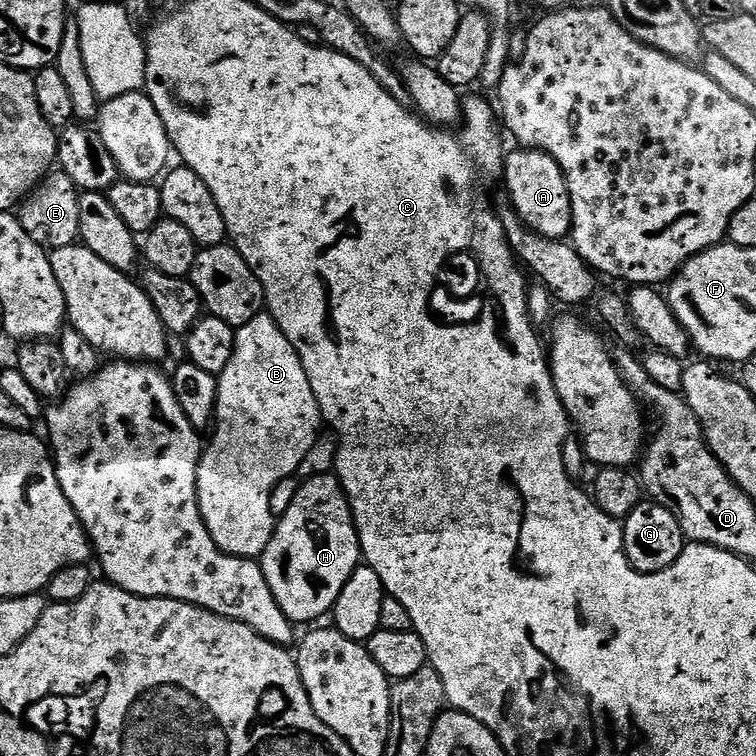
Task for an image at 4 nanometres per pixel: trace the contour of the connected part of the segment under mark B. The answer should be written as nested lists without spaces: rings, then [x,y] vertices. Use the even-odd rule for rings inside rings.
[[[261,314],[250,319],[246,325],[236,329],[236,341],[234,342],[234,358],[230,358],[230,366],[218,377],[216,385],[216,411],[214,413],[214,427],[211,429],[212,441],[207,441],[200,457],[200,469],[198,470],[198,502],[200,503],[200,513],[214,538],[216,545],[226,554],[231,556],[247,556],[249,558],[259,558],[264,555],[266,546],[270,538],[276,533],[277,513],[272,513],[272,495],[276,492],[276,487],[283,480],[288,480],[304,464],[304,459],[312,452],[312,447],[316,444],[316,439],[320,436],[322,429],[322,417],[320,407],[314,398],[314,390],[310,390],[310,378],[306,378],[306,370],[286,334],[274,322],[274,318],[267,314]]]

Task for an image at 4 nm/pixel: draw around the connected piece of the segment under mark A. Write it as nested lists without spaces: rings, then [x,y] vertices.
[[[509,151],[504,161],[502,184],[508,187],[506,196],[530,230],[548,239],[563,241],[572,230],[572,203],[564,171],[545,152],[519,151]]]

